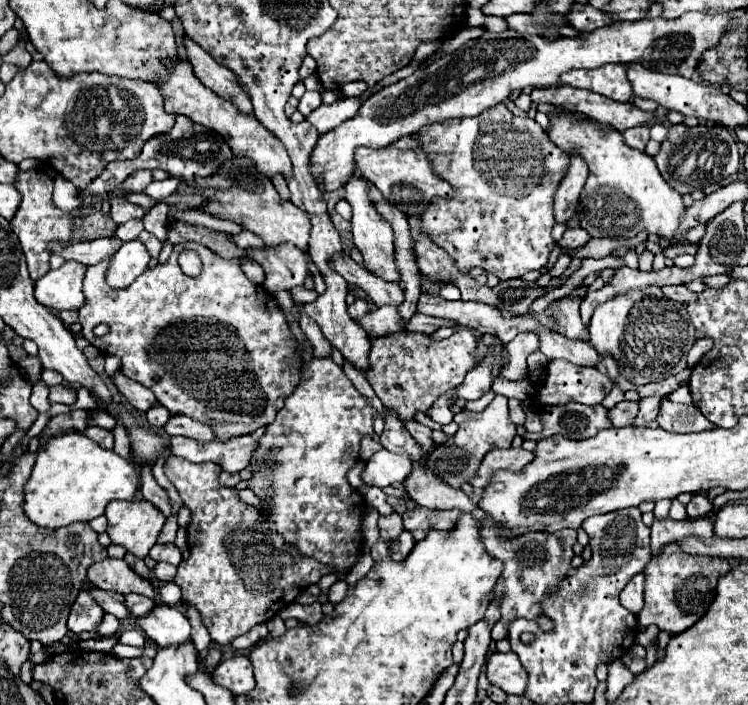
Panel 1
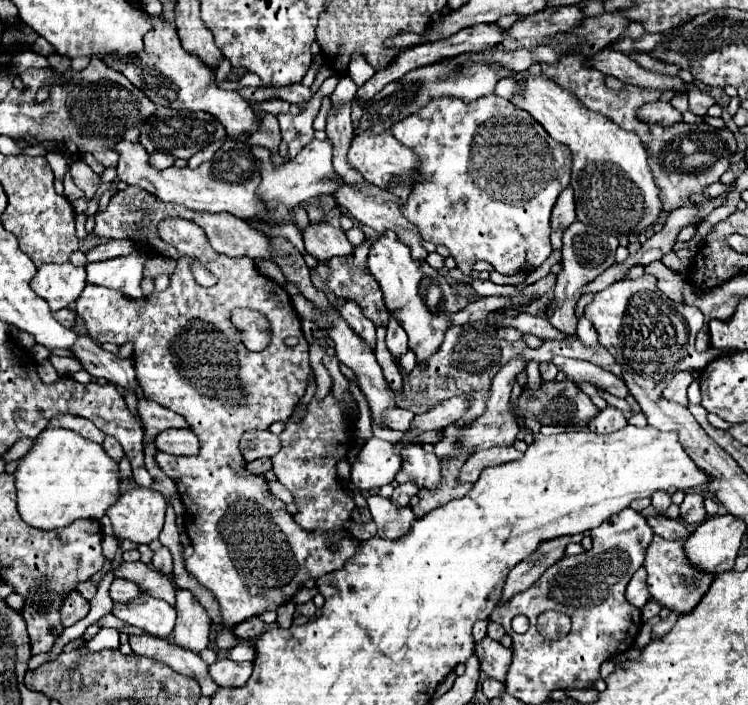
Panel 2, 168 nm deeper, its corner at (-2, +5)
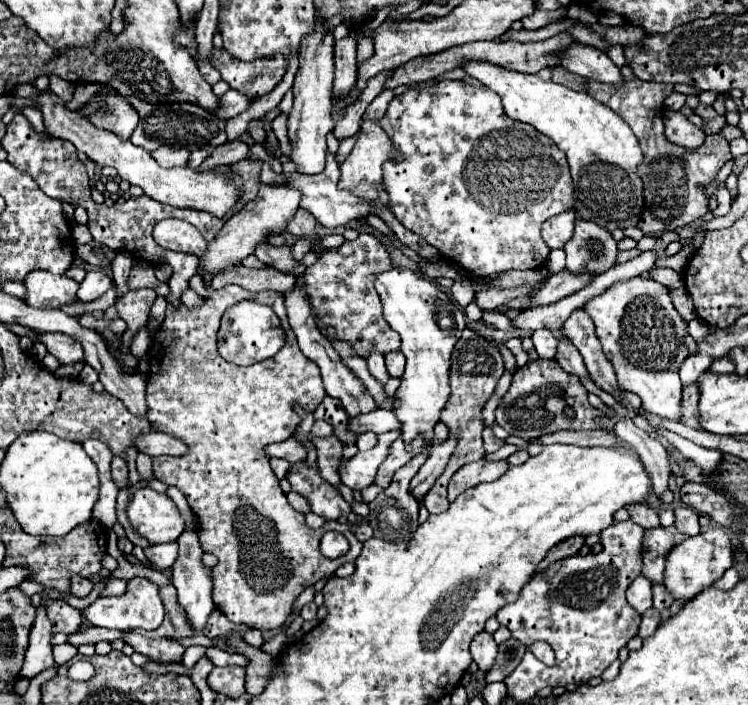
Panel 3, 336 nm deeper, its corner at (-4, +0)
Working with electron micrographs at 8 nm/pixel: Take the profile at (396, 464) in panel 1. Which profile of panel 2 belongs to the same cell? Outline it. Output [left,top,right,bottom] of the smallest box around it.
[352,438,402,492]

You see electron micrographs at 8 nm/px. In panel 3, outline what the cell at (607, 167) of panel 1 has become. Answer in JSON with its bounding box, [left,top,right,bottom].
[462,63,644,231]

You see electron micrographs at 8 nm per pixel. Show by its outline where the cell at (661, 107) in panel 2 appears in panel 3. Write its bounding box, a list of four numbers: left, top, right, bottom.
[668,111,704,151]

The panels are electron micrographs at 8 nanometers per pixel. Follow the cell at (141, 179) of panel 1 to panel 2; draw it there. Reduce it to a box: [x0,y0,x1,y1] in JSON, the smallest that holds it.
[150,154,174,170]

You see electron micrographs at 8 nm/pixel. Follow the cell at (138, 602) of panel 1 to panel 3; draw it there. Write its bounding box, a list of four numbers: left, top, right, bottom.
[100,577,126,597]

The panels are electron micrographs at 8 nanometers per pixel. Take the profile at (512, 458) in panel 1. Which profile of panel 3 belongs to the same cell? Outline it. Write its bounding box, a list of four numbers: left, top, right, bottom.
[448,459,510,503]

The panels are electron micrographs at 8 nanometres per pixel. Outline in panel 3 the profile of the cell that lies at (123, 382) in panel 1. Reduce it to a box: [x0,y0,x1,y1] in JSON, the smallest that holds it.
[34,331,84,365]

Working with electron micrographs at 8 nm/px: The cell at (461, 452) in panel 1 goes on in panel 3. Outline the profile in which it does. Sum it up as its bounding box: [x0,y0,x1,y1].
[482,427,504,453]

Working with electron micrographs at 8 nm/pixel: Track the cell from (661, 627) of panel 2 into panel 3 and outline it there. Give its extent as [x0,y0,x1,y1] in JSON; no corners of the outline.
[664,527,732,601]

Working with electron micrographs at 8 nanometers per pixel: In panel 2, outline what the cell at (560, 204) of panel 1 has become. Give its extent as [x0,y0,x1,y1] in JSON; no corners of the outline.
[550,186,576,230]

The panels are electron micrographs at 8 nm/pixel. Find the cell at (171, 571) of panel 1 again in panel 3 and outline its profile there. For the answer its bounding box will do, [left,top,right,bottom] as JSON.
[144,543,178,571]

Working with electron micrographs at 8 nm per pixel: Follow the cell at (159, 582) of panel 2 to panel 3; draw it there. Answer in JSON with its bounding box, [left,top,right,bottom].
[154,585,194,639]

